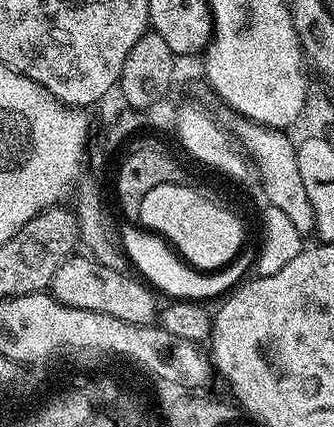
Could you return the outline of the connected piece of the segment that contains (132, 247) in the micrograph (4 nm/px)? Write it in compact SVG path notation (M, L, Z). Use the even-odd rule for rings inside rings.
M128 222L125 228L124 226L121 227L119 237L124 254L130 261L131 267L133 269L136 267L137 270L135 269L135 271L157 293L163 294L165 292L168 298L208 302L211 296L221 295L220 297L223 297L225 293L235 289L249 275L247 255L244 254L237 256L231 264L226 264L222 268L204 271L193 268L191 264L181 259L163 236L157 236L156 233L147 231L135 223Z

